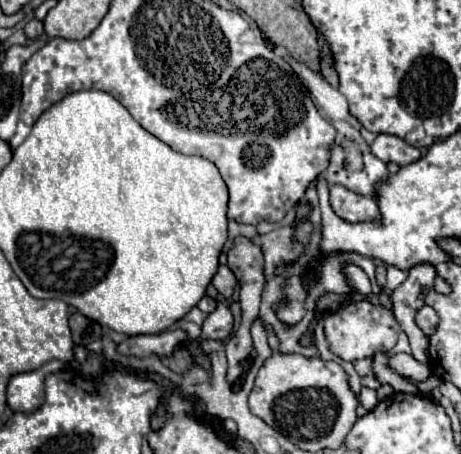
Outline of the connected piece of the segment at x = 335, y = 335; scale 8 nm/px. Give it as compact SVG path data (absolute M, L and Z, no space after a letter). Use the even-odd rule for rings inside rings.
M368 301L350 303L336 313L324 316L324 334L328 339L330 349L342 357L344 361L358 361L364 357L372 357L374 353L386 353L396 345L400 331L400 323L394 319L394 313L390 309L372 305Z

